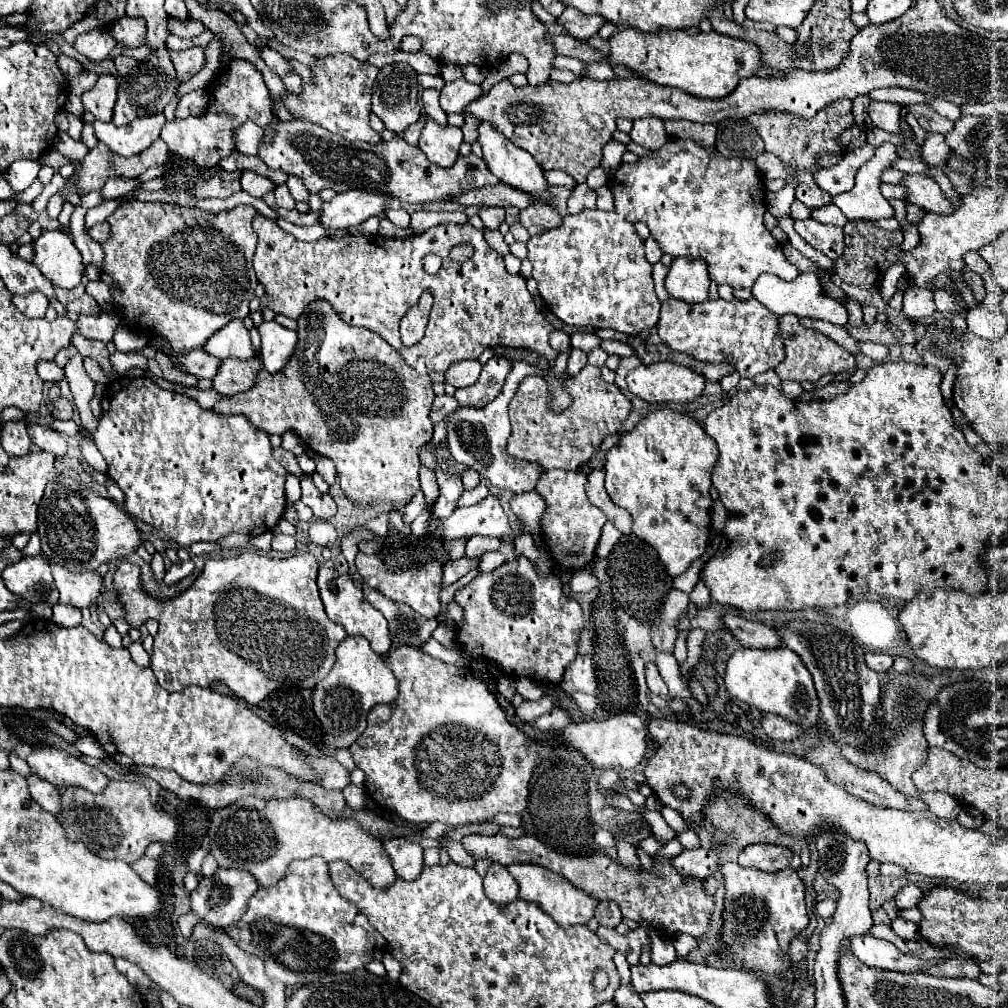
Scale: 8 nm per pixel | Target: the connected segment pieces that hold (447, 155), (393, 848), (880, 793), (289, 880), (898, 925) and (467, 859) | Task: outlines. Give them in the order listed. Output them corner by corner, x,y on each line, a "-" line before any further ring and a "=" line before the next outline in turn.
426,116
426,128
420,136
420,150
426,158
442,168
450,168
460,156
462,130
454,126
440,126
430,116
=
390,838
384,840
382,844
398,878
406,878
406,880
418,878
418,874
424,868
422,864
424,850
420,848
420,844
414,844
404,838
=
824,738
822,746
808,750
808,754
806,754
804,758
810,760
810,762
814,762
814,764
818,764
818,766
822,766
822,768
826,770
826,774
830,776
832,782
836,782
836,784
844,784
846,790
848,790
850,794
854,794
854,796
858,796
858,798
862,798
862,800
866,800
866,802
870,802
870,804
886,806
886,808
900,808
900,810
908,810
908,812
928,810
928,806
926,806
922,800
918,800
918,798
908,798
908,796
900,794
900,792
894,790
886,780
882,780
878,774
864,772
864,770
856,768
854,764
850,764
848,760
844,760
844,758
840,756
840,748
838,748
832,740
826,740
826,738
=
318,856
292,862
286,870
286,876
276,886
260,888
250,898
244,916
224,930
242,950
258,954
266,964
266,974
286,986
314,982
322,978
324,972
354,972
358,968
364,968
370,960
382,960
382,954
386,952
386,940
382,938
382,934
378,934
378,930
370,926
366,916
354,904
340,898
330,880
328,864
=
896,916
892,920
892,930
894,930
896,936
900,936
906,942
908,940
922,940
922,936
918,934
918,926
912,924
912,922
908,922
908,920
904,920
904,918
900,918
900,916
=
440,838
440,848
448,852
450,860
458,866
464,866
464,868
472,868
476,864
476,860
464,850
464,846
456,840
450,840
450,838

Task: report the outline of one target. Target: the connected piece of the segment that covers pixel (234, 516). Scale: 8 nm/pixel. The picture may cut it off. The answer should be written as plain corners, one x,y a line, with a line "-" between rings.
118,376
118,378
114,378
112,384
108,384
108,388
104,390
104,396
102,396
102,418
100,418
100,424
98,424
96,434
94,434
94,444
108,462
108,474
112,474
112,478
116,480
116,484
120,486
120,490
126,496
126,504
124,504
126,512
130,512
134,518
140,518
146,524
162,530
164,534
168,534
172,540
176,540
184,548
188,548
192,542
200,542
200,540
216,542
220,536
226,536
226,534
232,534
232,532
240,532
240,534
248,534
248,536
258,536
258,534
270,532
284,514
284,508
286,508
286,498
284,498
286,470
272,456
270,436
264,430
258,430
242,414
238,414
238,416
220,416
216,412
204,410
204,408
198,406
198,402
190,400
188,396
158,388
146,376
142,376
142,378

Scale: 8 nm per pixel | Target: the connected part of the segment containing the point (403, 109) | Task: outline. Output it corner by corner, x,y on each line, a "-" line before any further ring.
390,64
384,66
372,88
372,112
384,122
384,128
394,134
402,134
410,124
420,118
420,102
418,102
418,80
416,70
408,64

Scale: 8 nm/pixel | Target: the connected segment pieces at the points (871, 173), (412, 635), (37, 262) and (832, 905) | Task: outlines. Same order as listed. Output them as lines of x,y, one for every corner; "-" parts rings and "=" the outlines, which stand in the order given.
888,142
882,144
876,148
874,158
858,170
852,192
844,192
832,198
832,202
844,212
848,220
880,220
894,216
894,208
880,194
880,176
892,166
894,160
898,160
896,146
=
364,582
360,584
362,590
364,590
364,596
366,600
384,614
384,618
388,620
390,624
390,632
394,636
398,636
400,640
404,640
408,646
420,646
422,642
426,642
434,628
438,626
436,618
428,620
424,616
420,616
418,612
414,612
410,606
406,604
400,604
400,602
394,602
386,596
382,596
378,590
366,586
=
52,230
32,242
34,258
30,260
54,286
76,288
82,280
82,258
70,236
=
832,898
822,900
822,902
816,904
816,910
818,910
818,914
820,914
822,918
830,920
830,918
834,916
834,910
836,910
836,900
832,900

